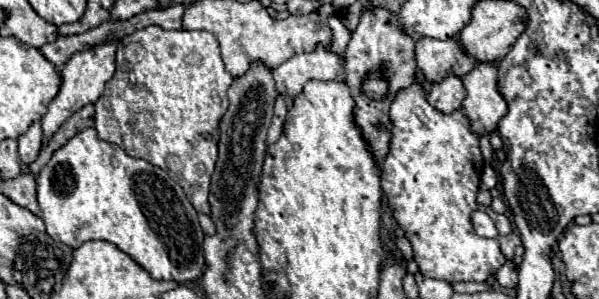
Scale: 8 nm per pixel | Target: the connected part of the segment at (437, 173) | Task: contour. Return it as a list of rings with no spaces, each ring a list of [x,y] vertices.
[[[412,83],[410,87],[400,89],[388,113],[392,121],[392,139],[390,139],[390,151],[386,155],[386,161],[382,163],[382,191],[392,207],[394,219],[404,229],[414,249],[414,261],[418,263],[420,273],[432,279],[448,281],[448,283],[486,281],[490,275],[498,271],[498,267],[504,265],[506,257],[502,255],[500,243],[496,239],[484,239],[474,233],[470,223],[470,213],[476,209],[482,209],[484,213],[488,213],[494,219],[500,235],[508,235],[512,227],[506,215],[494,213],[490,207],[476,203],[480,173],[484,167],[484,157],[478,145],[480,135],[470,129],[470,119],[464,115],[464,111],[458,109],[454,113],[442,113],[434,109],[428,103],[426,91],[420,83]]]

